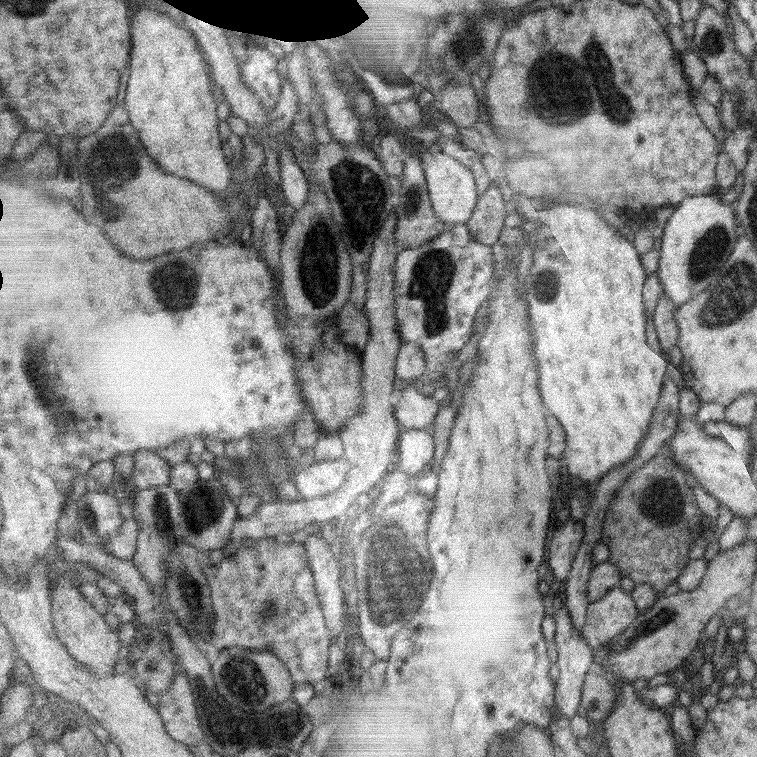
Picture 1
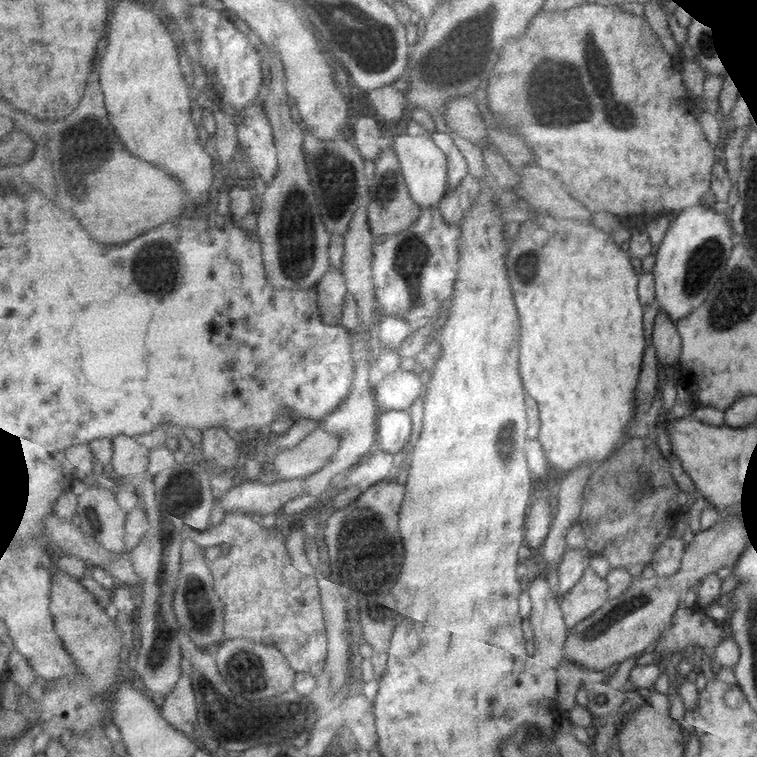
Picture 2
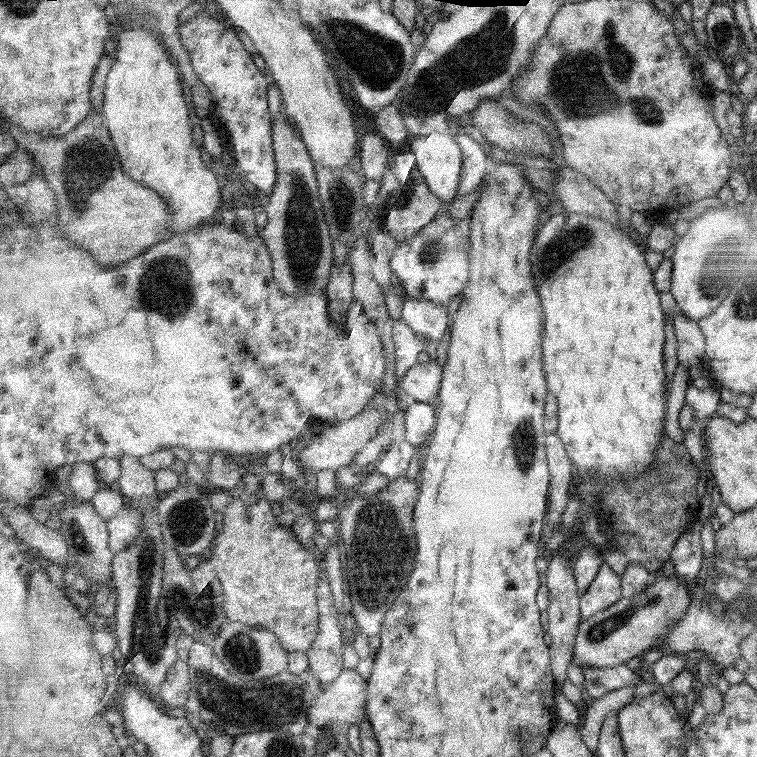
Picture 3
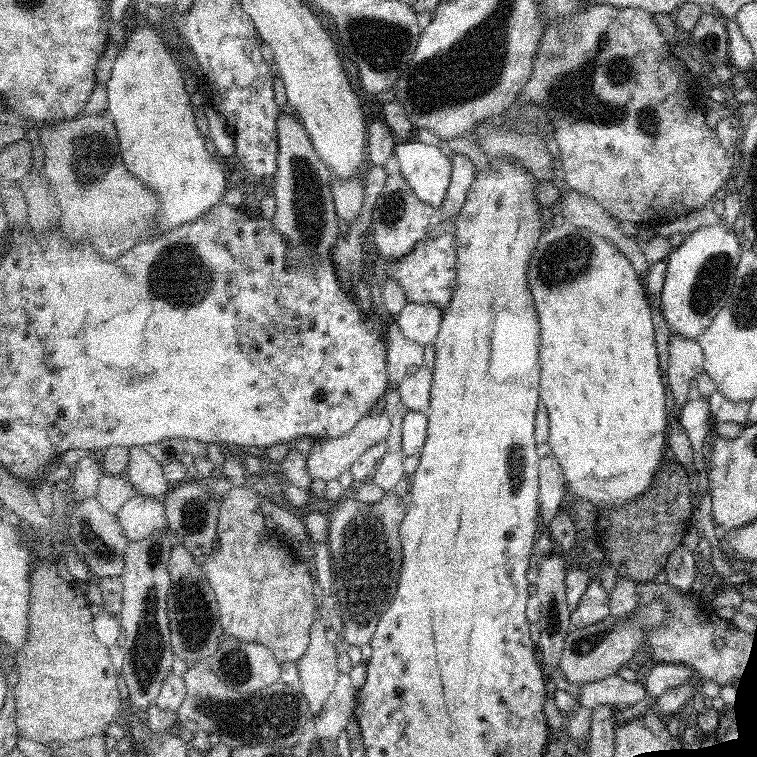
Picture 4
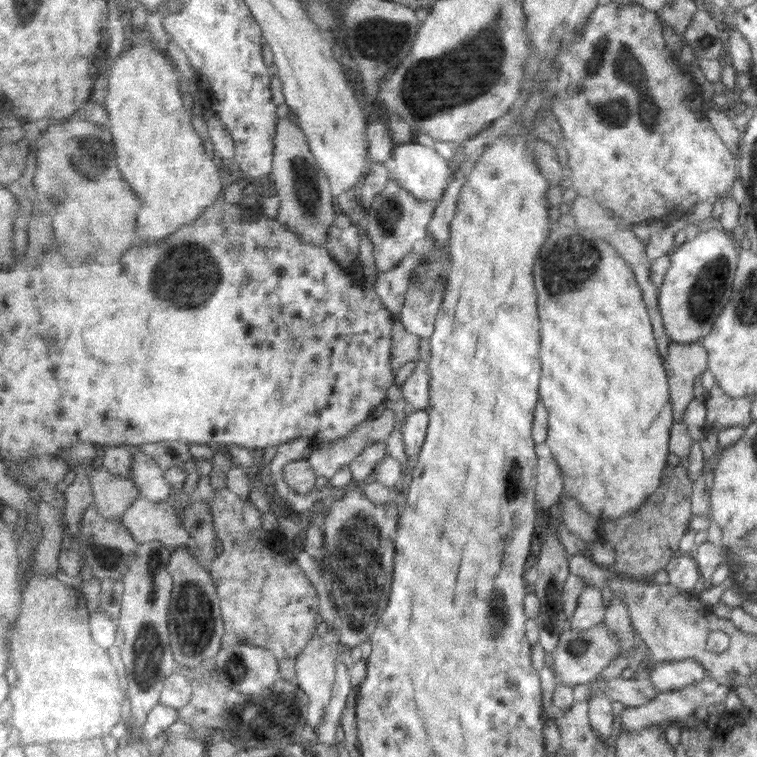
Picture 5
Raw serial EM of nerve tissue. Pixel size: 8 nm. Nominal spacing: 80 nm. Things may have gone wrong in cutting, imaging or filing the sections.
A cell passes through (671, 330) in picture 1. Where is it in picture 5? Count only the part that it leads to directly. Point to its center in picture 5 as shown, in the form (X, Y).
(685, 362)

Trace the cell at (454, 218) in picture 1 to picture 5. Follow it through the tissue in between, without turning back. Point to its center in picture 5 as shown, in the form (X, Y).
(422, 171)

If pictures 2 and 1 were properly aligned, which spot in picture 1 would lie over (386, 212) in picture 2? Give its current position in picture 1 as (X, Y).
(409, 231)

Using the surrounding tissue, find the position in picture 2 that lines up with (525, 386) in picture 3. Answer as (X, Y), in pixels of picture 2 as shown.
(505, 392)

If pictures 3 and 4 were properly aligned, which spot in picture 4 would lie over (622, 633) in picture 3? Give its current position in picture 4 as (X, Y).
(615, 645)

